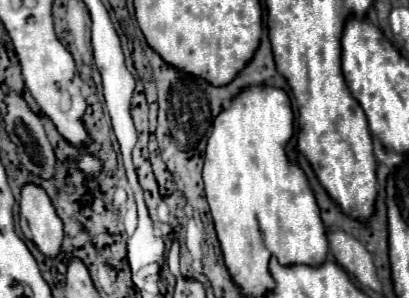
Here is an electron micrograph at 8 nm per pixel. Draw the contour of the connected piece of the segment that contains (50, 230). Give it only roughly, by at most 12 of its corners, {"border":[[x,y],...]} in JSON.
{"border":[[40,185],[22,187],[20,229],[60,253],[62,219]]}

